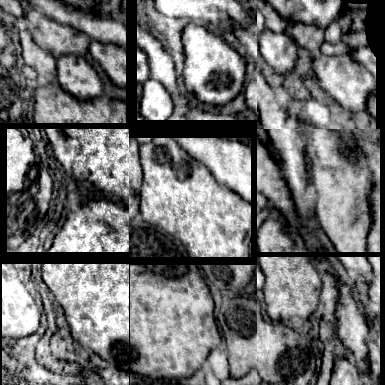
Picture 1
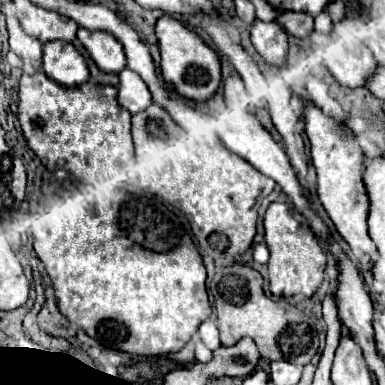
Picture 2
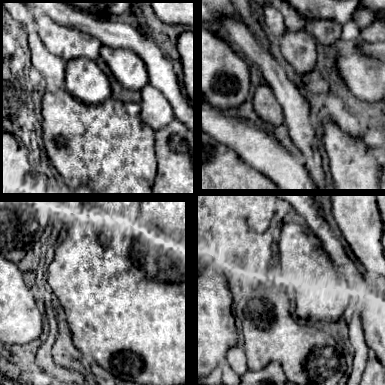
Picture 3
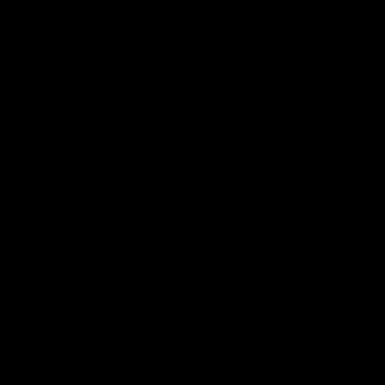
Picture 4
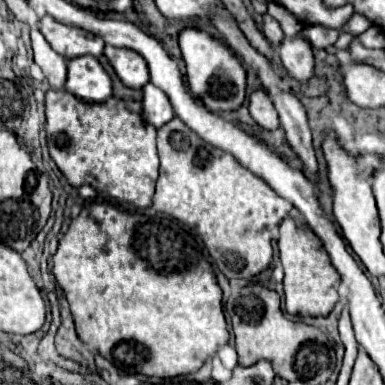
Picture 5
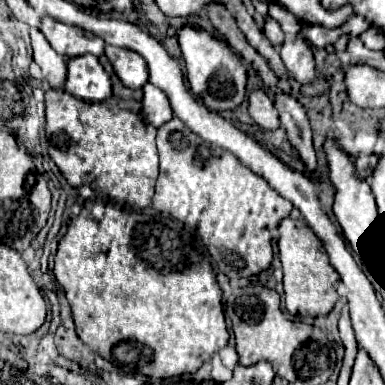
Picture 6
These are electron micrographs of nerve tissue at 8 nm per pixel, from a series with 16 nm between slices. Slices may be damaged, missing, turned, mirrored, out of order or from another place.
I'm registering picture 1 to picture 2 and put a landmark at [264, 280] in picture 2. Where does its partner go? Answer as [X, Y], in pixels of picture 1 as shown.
[261, 304]

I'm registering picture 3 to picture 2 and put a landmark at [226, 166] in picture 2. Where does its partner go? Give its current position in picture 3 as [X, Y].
[245, 182]

